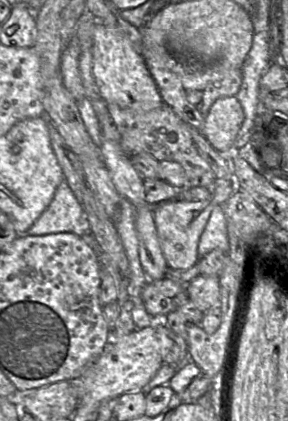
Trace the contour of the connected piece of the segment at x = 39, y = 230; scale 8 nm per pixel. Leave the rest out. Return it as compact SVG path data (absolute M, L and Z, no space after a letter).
M63 181L58 186L55 195L47 209L24 233L24 235L18 235L17 233L16 238L20 236L44 236L56 233L75 233L78 236L83 236L84 234L89 233L89 227L82 209L82 204L77 200L68 184Z

